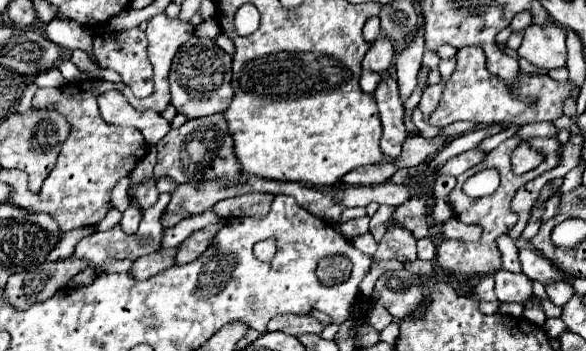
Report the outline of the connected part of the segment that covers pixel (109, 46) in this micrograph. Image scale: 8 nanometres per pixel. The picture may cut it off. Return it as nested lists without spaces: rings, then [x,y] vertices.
[[[129,29],[119,33],[103,33],[93,39],[93,55],[99,67],[113,69],[121,75],[121,81],[135,93],[135,97],[147,97],[153,93],[153,71],[147,57],[147,37],[141,29]]]

